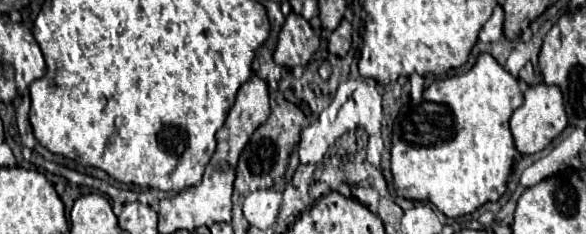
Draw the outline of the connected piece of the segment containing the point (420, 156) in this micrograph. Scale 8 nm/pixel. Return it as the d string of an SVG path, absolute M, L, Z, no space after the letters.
M482 53L468 73L434 81L424 91L422 101L404 107L394 121L390 163L396 193L406 199L430 201L446 217L470 215L484 203L498 201L506 191L506 179L512 171L516 153L508 121L522 101L524 97L520 93L518 79L500 67L488 53Z

